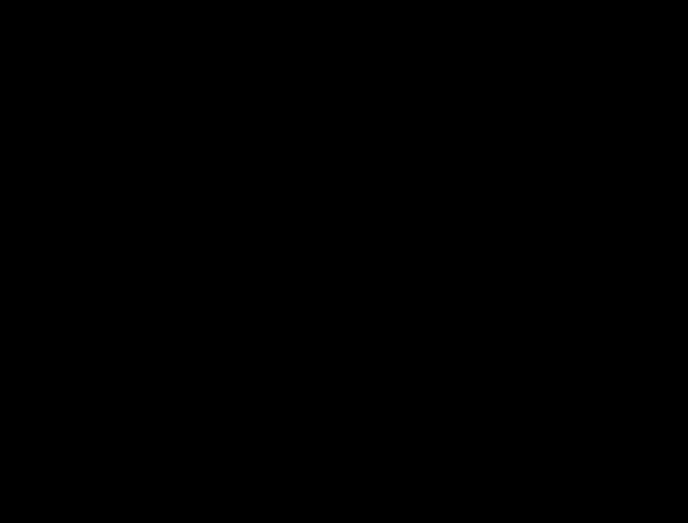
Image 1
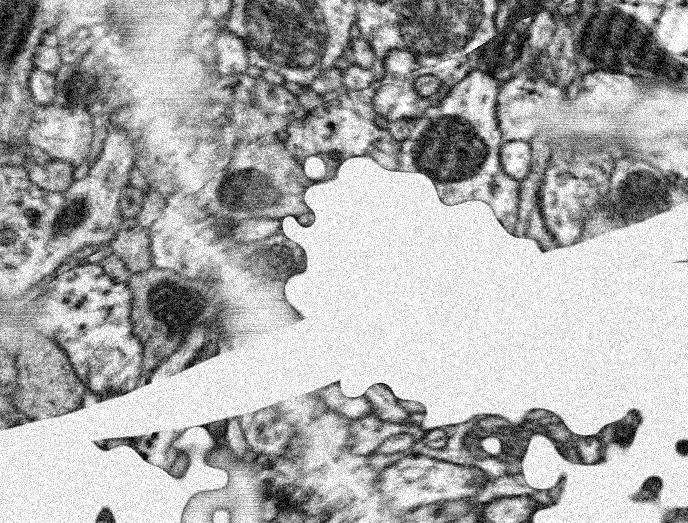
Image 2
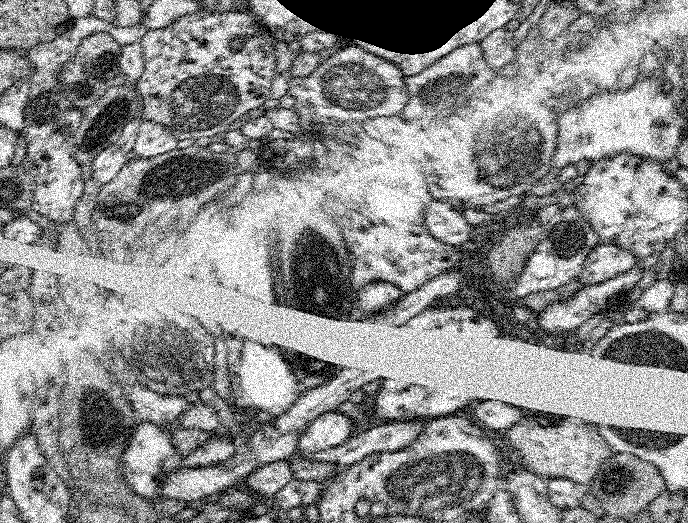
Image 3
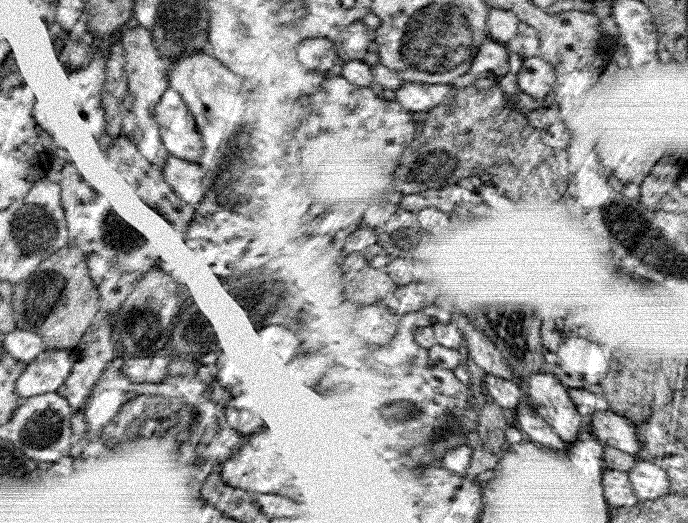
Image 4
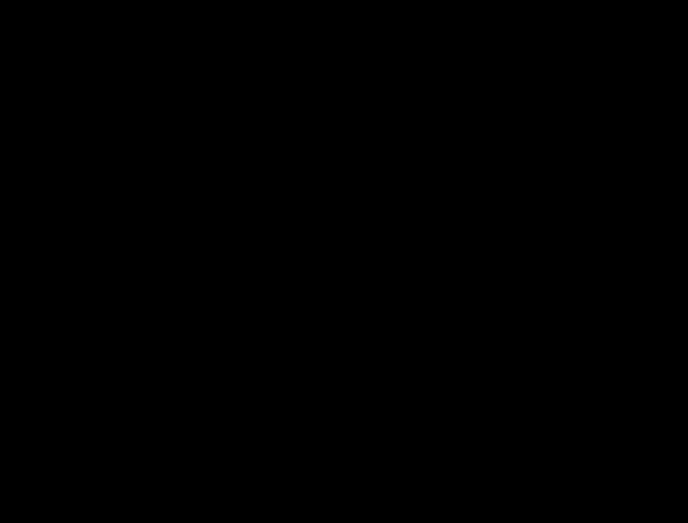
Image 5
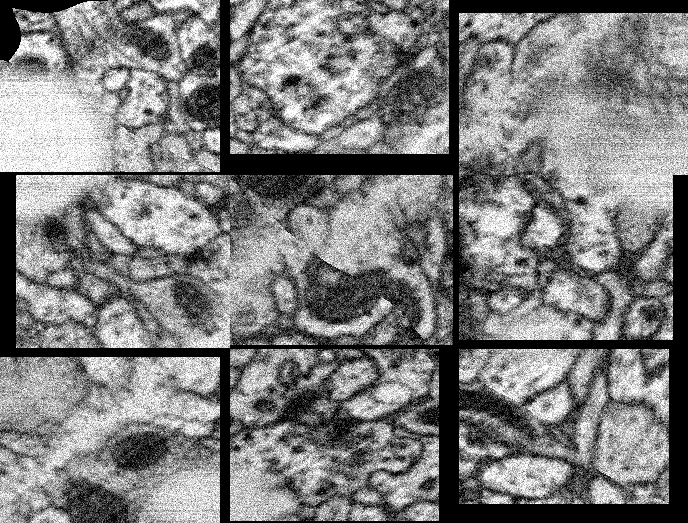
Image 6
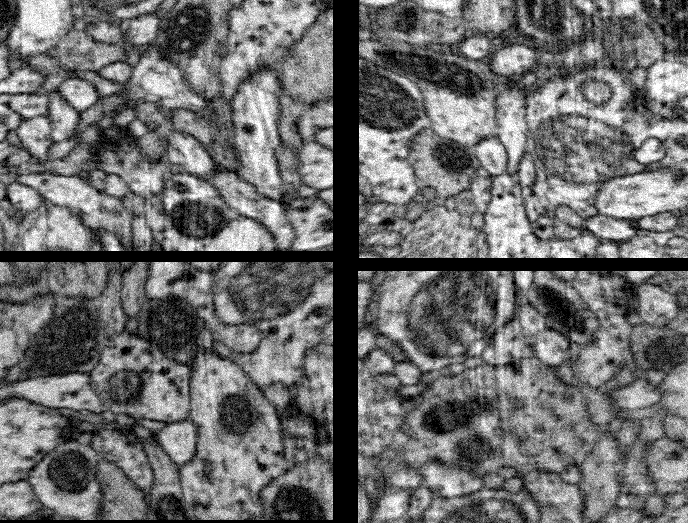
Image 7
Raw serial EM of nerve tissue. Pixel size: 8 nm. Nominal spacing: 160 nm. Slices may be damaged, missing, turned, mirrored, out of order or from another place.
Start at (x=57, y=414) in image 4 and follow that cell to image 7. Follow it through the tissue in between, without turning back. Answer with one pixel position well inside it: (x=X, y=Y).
(x=492, y=156)

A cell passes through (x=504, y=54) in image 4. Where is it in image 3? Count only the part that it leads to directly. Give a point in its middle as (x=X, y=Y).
(x=150, y=142)

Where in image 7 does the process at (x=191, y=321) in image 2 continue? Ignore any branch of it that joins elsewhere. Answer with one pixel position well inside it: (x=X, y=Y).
(x=196, y=30)

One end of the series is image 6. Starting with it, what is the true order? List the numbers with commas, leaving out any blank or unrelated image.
6, 3, 7, 2, 4

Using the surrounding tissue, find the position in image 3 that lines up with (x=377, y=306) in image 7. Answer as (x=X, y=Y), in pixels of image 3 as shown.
(x=276, y=88)

